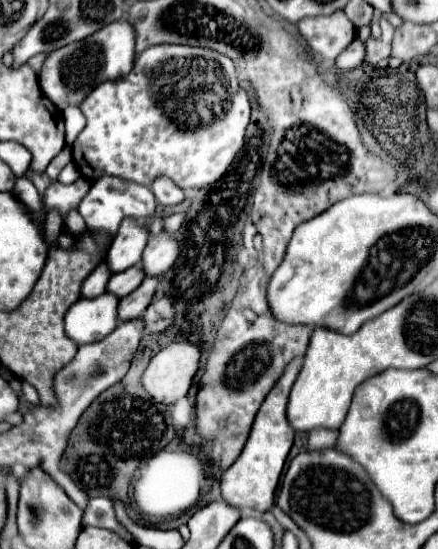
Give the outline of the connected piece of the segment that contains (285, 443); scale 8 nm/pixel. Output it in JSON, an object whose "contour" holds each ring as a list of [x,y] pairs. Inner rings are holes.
{"contour":[[[293,359],[285,367],[283,375],[275,383],[275,387],[267,393],[267,397],[263,399],[263,403],[261,403],[261,407],[255,415],[251,435],[249,435],[239,459],[221,477],[221,495],[233,507],[239,507],[239,509],[241,507],[251,507],[251,509],[257,509],[257,511],[263,513],[273,505],[275,489],[277,489],[285,459],[289,455],[289,449],[293,445],[293,429],[287,423],[285,409],[287,409],[289,391],[291,391],[293,381],[299,373],[299,367],[301,367],[299,359]]]}

